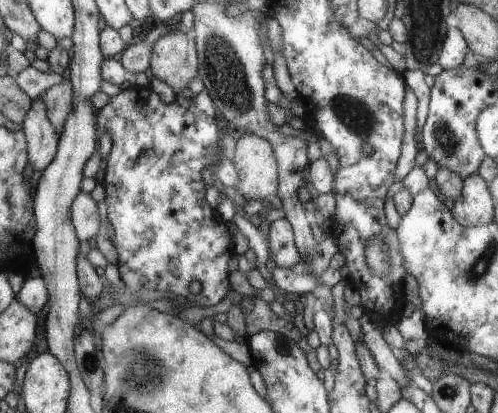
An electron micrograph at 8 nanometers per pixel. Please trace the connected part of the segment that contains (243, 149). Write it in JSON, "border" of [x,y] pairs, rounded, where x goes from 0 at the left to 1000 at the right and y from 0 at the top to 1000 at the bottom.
{"border":[[[488,324],[470,361],[468,402],[476,419],[472,458],[500,482],[542,477],[556,467],[554,370],[538,344],[510,324]]]}

